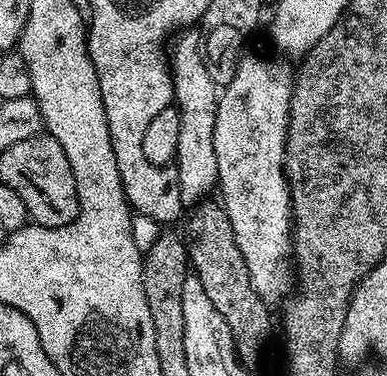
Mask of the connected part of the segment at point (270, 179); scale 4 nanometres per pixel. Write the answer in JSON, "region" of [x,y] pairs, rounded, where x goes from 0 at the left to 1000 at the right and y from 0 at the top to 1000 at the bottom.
{"region":[[[625,144],[612,168],[612,191],[599,215],[568,245],[556,301],[556,428],[566,439],[561,481],[566,489],[568,537],[576,543],[587,577],[597,588],[597,609],[607,620],[607,652],[618,652],[618,673],[628,673],[628,694],[638,694],[638,726],[649,726],[649,758],[659,758],[659,779],[693,811],[711,811],[736,782],[744,787],[762,763],[762,721],[752,707],[752,617],[757,598],[757,545],[747,527],[747,481],[736,471],[736,378],[747,340],[747,282],[757,255],[757,210],[752,189],[736,178],[713,178],[695,157],[672,157],[664,146]]]}

